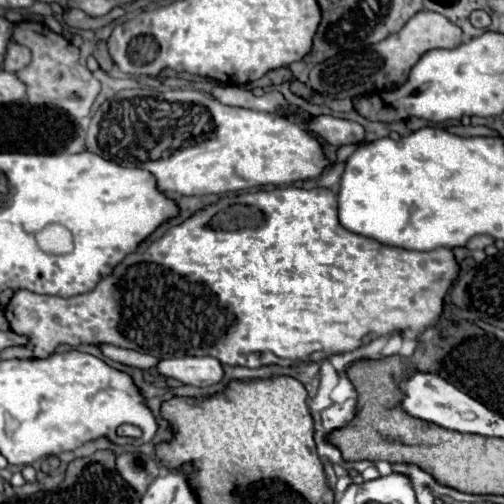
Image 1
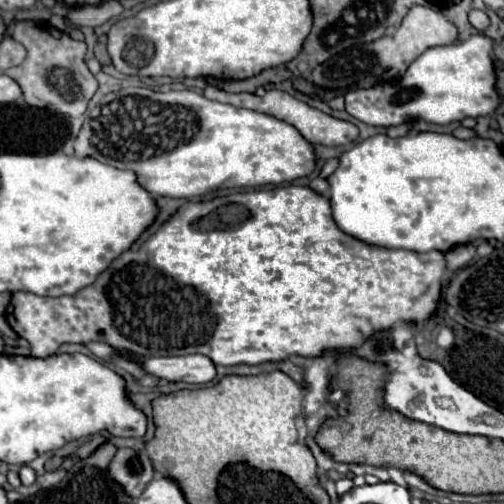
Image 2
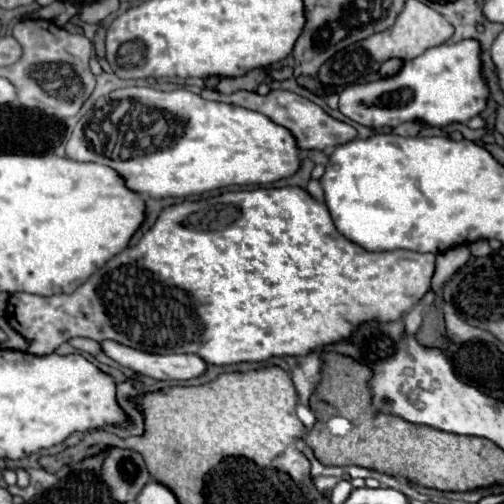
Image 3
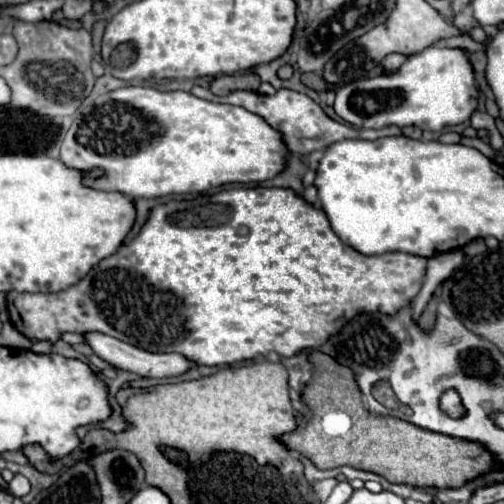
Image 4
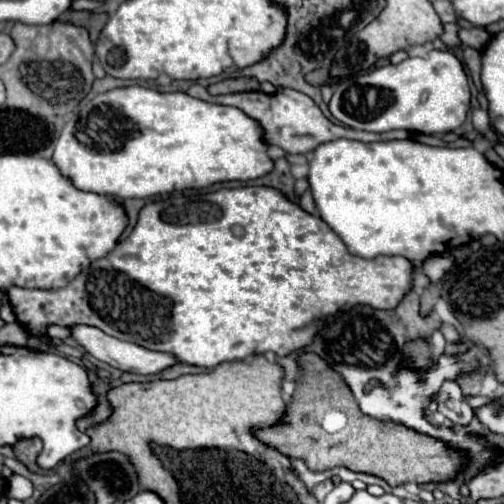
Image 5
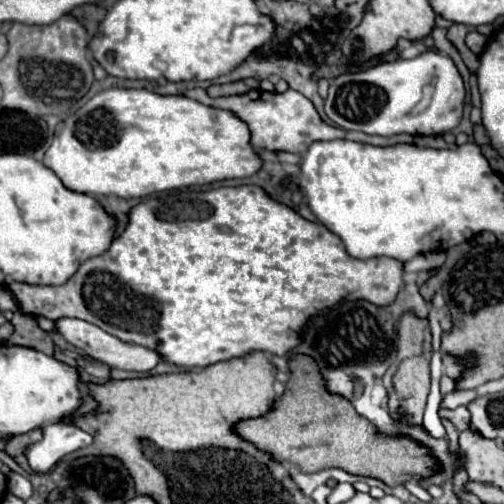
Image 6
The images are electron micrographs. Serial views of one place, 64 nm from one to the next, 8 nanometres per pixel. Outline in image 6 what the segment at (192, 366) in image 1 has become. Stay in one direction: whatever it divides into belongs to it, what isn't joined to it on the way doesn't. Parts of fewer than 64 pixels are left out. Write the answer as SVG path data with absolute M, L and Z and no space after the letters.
M62 318L56 322L58 332L78 350L82 350L84 354L104 362L110 368L120 368L120 370L132 370L132 372L150 372L156 364L160 364L160 356L156 356L156 352L152 352L150 348L138 346L138 344L124 344L122 340L118 340L116 336L104 332L102 328L84 322L84 320L76 320L76 318Z

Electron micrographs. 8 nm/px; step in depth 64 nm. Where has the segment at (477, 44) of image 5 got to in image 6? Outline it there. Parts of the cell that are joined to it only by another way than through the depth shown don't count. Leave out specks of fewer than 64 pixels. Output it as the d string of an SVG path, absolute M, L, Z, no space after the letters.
M470 30L470 32L466 34L466 44L468 44L476 54L482 54L482 52L484 52L486 42L488 42L488 38L486 38L484 34L478 34L476 30Z

